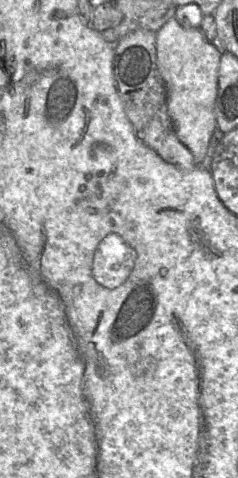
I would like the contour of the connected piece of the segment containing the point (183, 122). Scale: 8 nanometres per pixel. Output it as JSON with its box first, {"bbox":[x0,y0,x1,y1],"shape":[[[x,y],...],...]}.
{"bbox":[156,17,221,163],"shape":[[[173,17],[156,33],[156,55],[172,125],[180,141],[200,163],[216,128],[215,100],[221,53],[205,39],[199,28],[184,27]]]}

